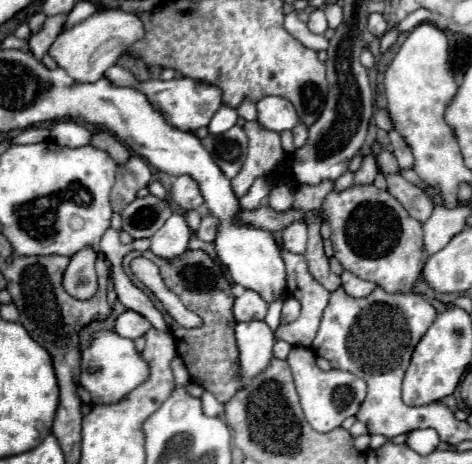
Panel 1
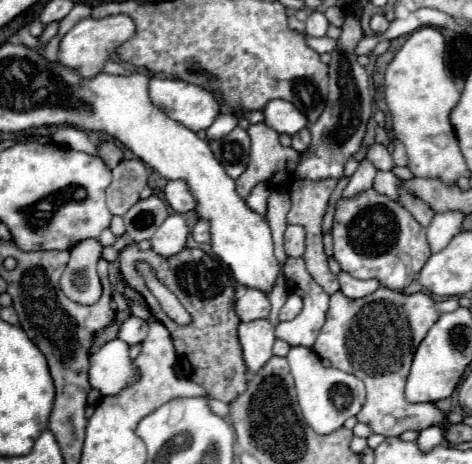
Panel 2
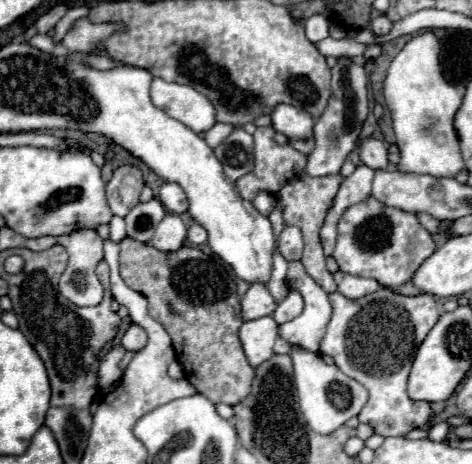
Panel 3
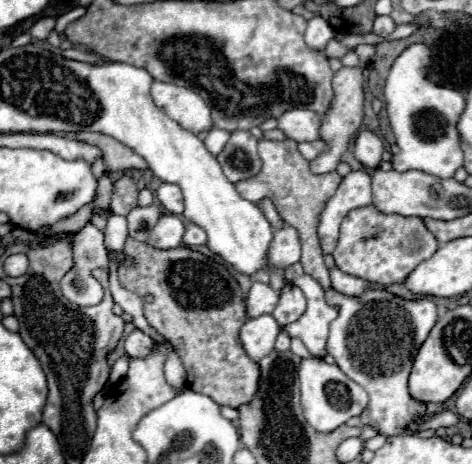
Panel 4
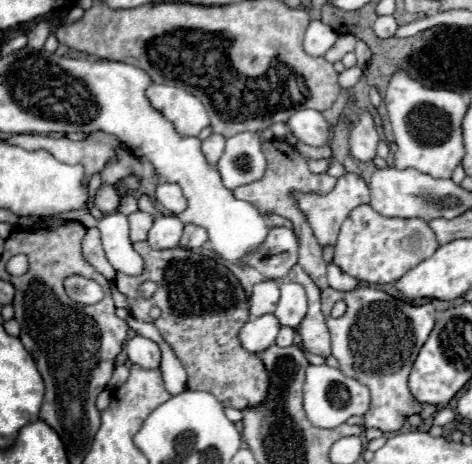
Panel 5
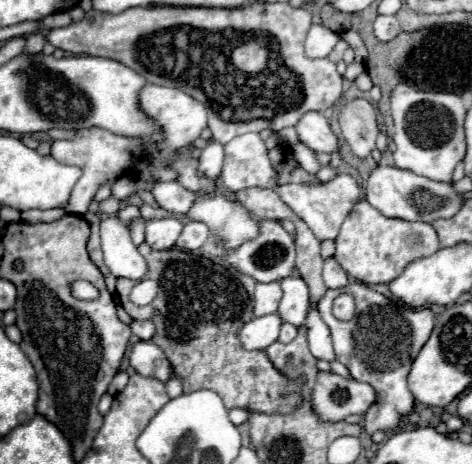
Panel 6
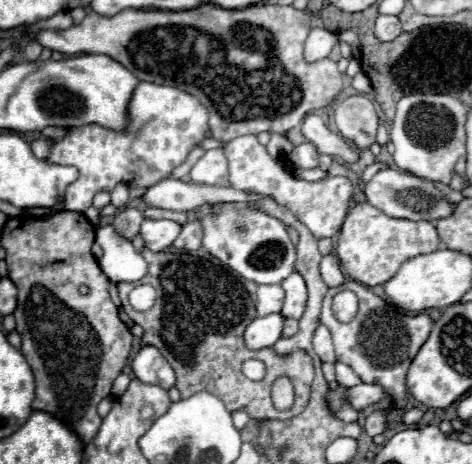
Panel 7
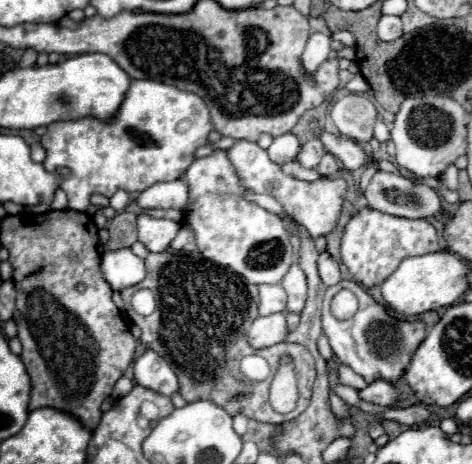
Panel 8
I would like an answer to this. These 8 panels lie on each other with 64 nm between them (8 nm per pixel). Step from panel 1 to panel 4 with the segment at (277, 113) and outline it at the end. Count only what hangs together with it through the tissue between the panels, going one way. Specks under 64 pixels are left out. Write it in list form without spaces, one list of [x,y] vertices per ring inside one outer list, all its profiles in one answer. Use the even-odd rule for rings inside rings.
[[[304,108],[286,110],[282,116],[276,118],[278,128],[286,134],[286,138],[296,142],[312,142],[318,140],[318,126],[322,116],[316,116],[316,112],[308,112]]]

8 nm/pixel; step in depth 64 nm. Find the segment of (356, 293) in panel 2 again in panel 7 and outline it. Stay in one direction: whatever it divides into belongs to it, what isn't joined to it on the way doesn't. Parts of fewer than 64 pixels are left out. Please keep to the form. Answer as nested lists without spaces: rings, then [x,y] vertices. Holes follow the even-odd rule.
[[[332,254],[324,256],[320,262],[320,272],[322,272],[322,278],[328,288],[336,288],[336,286],[344,284],[344,274],[340,270],[340,262],[336,260],[336,256],[332,256]]]

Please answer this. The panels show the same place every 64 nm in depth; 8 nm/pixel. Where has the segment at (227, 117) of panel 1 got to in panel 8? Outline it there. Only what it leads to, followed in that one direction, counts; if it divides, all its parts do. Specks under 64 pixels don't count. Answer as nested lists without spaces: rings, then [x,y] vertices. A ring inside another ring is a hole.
[[[214,150],[210,156],[194,160],[186,170],[184,180],[192,192],[192,204],[186,210],[184,224],[188,224],[196,232],[196,244],[204,258],[212,260],[214,264],[232,268],[236,274],[244,276],[252,284],[280,284],[296,258],[290,246],[290,232],[286,230],[280,216],[242,198],[244,188],[240,188],[240,180],[236,180],[236,172],[232,172],[232,164],[226,152]]]

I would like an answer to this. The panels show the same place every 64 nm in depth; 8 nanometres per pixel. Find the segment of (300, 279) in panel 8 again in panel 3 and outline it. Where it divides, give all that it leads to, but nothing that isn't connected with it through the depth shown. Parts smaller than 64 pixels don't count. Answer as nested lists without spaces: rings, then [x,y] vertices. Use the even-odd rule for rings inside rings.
[[[290,290],[290,294],[284,298],[284,302],[276,308],[274,320],[276,320],[278,324],[288,322],[288,320],[294,320],[294,318],[302,312],[302,308],[304,308],[302,296],[300,296],[296,290]]]

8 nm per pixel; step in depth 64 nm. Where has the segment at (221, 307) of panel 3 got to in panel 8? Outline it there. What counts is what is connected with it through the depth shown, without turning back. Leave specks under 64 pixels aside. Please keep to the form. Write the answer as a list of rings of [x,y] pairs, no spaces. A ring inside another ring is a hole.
[[[160,252],[160,254],[148,254],[148,274],[146,278],[130,288],[120,290],[124,306],[126,306],[126,314],[128,318],[142,330],[140,342],[146,348],[152,348],[154,352],[158,352],[166,362],[172,362],[172,370],[178,376],[180,382],[180,394],[186,402],[192,400],[212,400],[216,404],[220,404],[230,416],[234,414],[246,414],[248,418],[254,418],[258,422],[268,422],[268,424],[282,424],[288,420],[294,420],[296,416],[300,416],[308,404],[310,404],[310,388],[312,388],[312,378],[314,378],[314,360],[308,354],[308,350],[300,344],[276,344],[272,348],[266,350],[258,350],[256,354],[264,354],[264,358],[268,362],[276,362],[278,368],[278,360],[280,354],[290,354],[290,358],[296,362],[296,374],[298,374],[298,392],[300,392],[300,400],[298,406],[290,412],[290,414],[276,414],[270,408],[268,402],[268,386],[270,386],[270,378],[264,382],[252,382],[248,380],[242,372],[240,372],[240,360],[244,354],[252,354],[252,346],[246,342],[246,332],[250,328],[250,324],[256,318],[256,302],[252,300],[252,296],[248,294],[242,278],[226,268],[220,268],[208,260],[200,260],[194,258],[190,254],[172,254],[172,252]],[[140,288],[150,288],[156,294],[156,310],[154,314],[140,316],[130,308],[130,296],[140,290]]]

